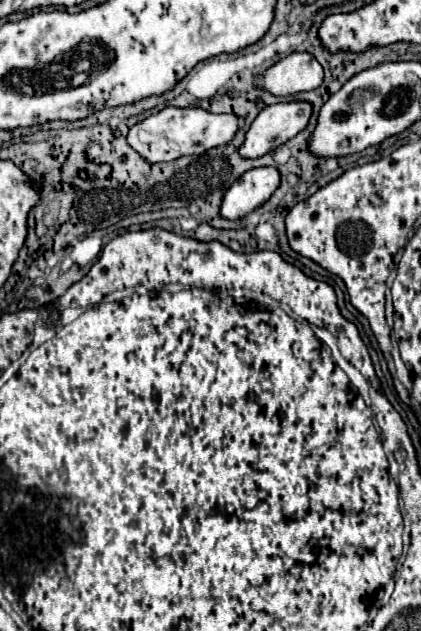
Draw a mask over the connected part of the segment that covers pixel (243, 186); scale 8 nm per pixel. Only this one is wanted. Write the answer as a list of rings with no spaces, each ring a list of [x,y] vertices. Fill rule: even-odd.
[[[258,167],[246,171],[224,195],[222,217],[240,219],[264,205],[280,187],[280,171],[276,167]]]

